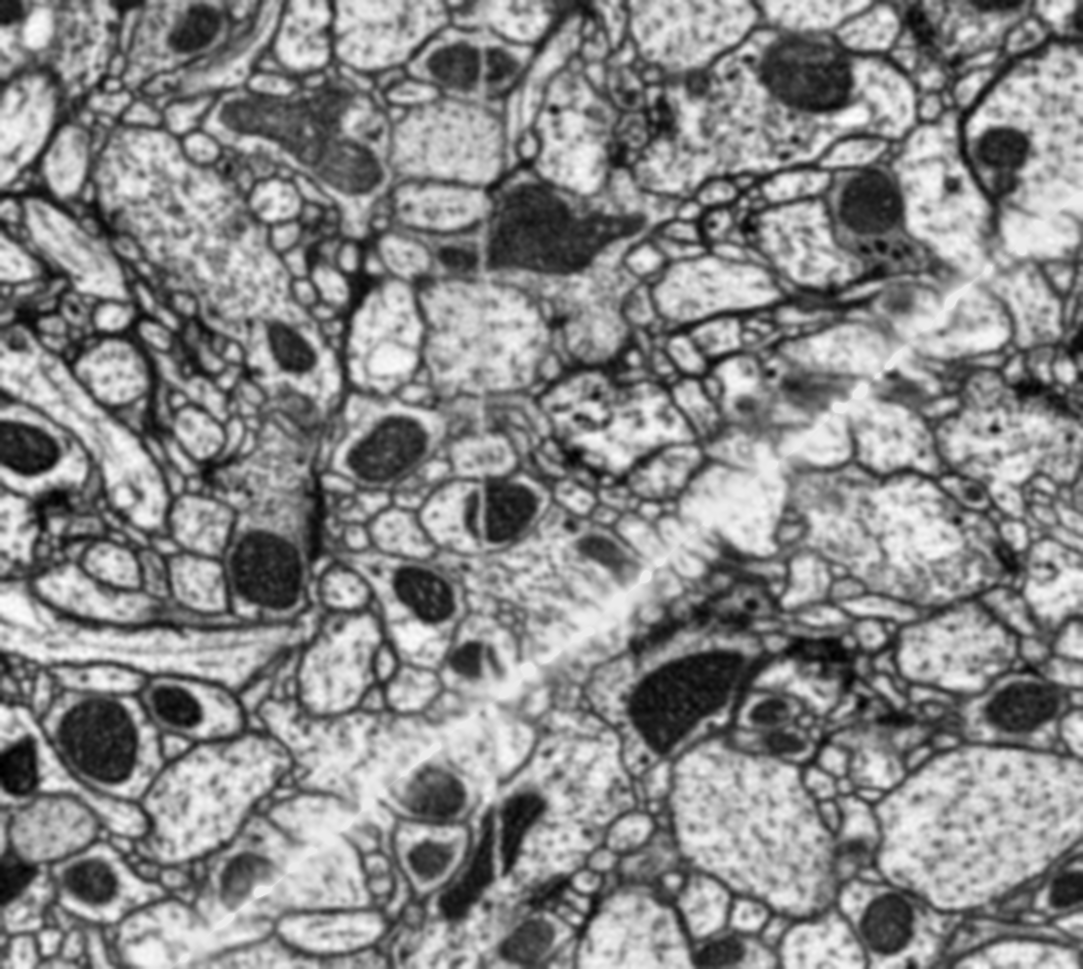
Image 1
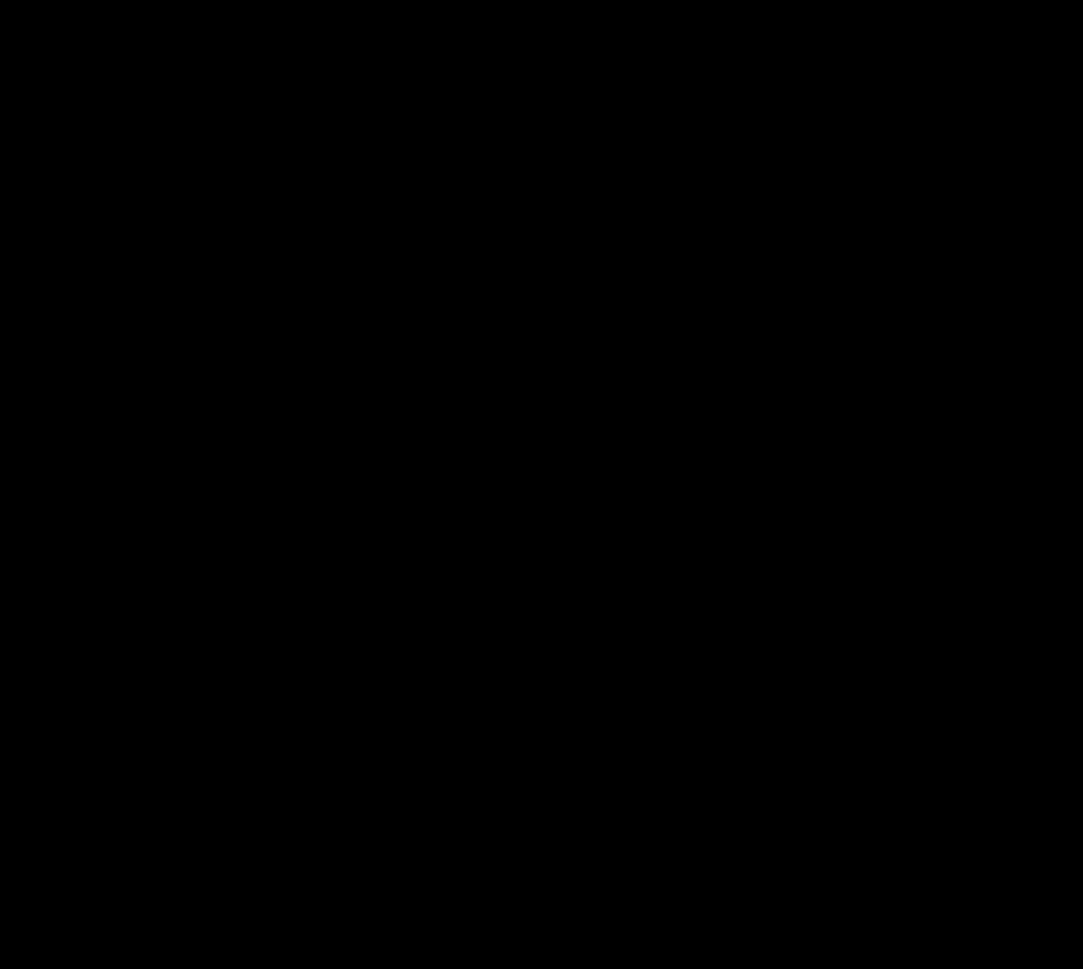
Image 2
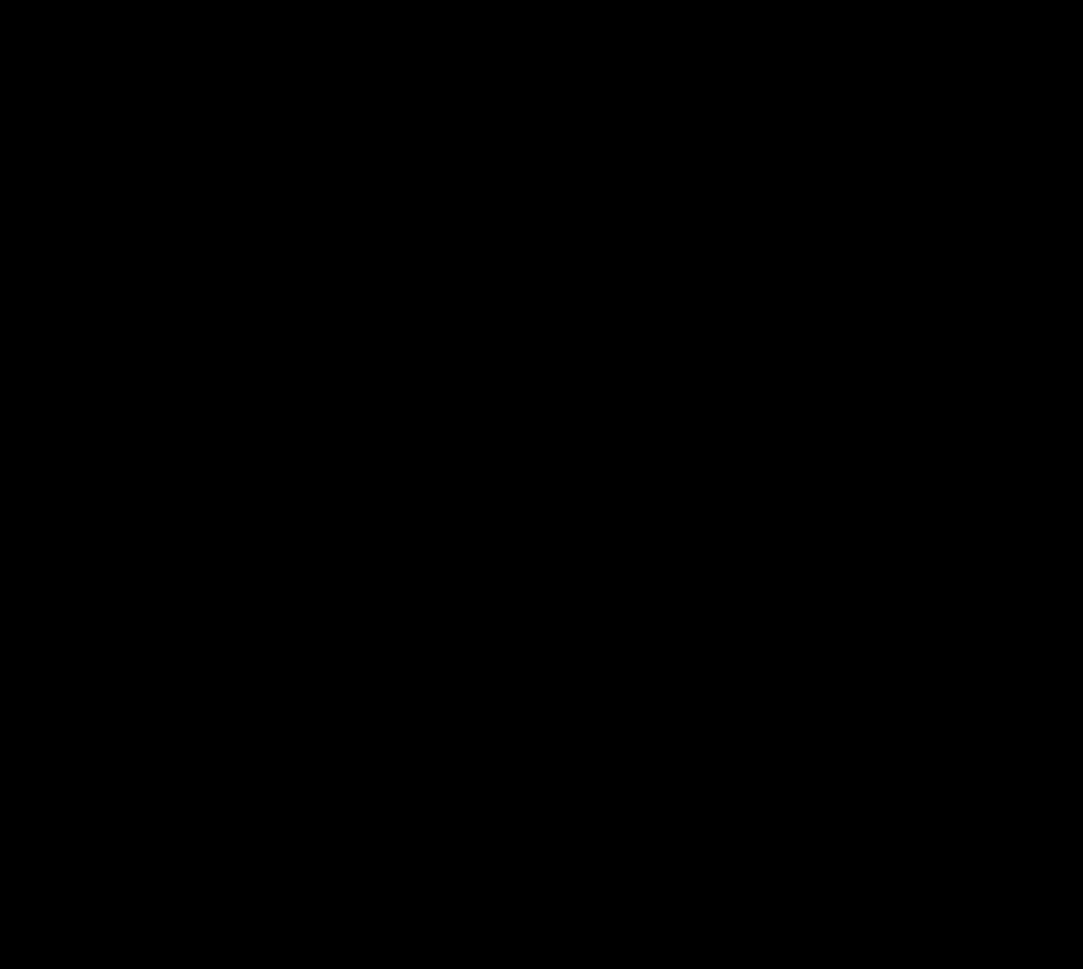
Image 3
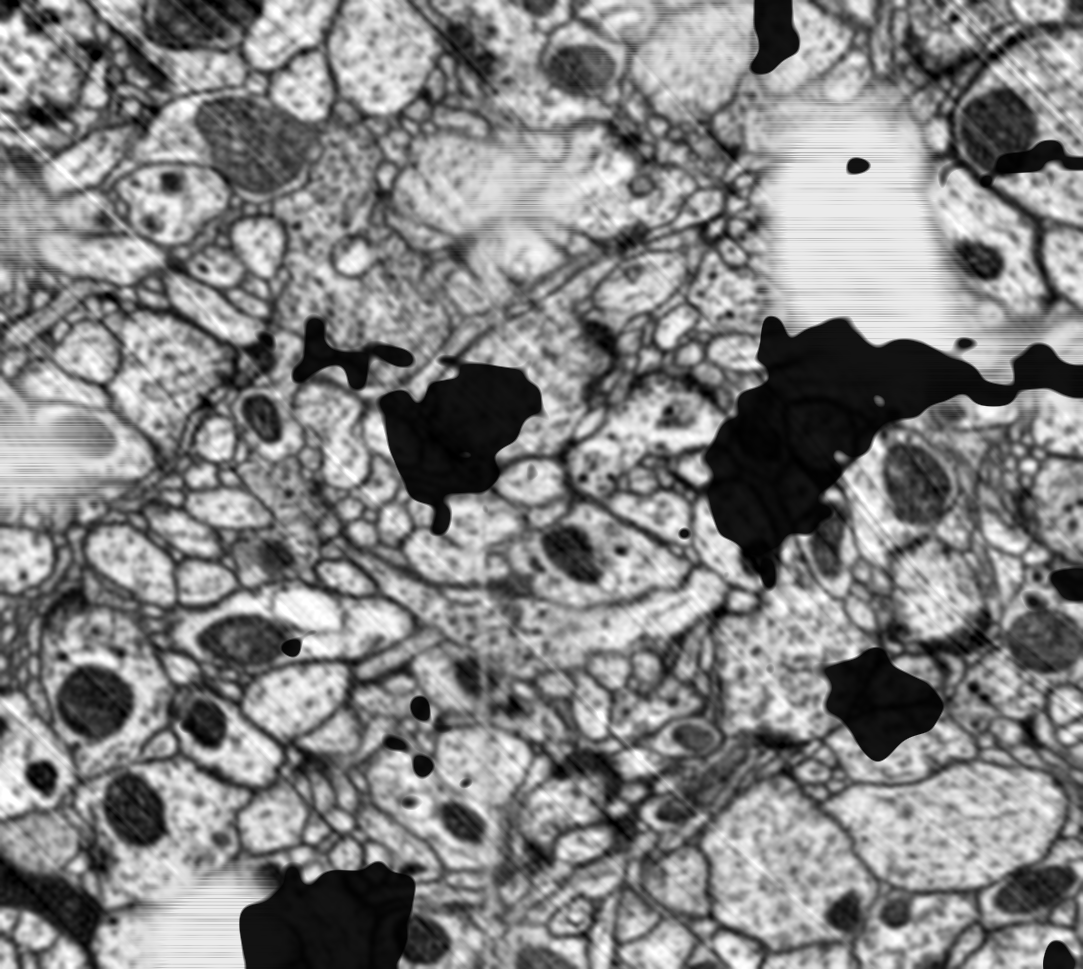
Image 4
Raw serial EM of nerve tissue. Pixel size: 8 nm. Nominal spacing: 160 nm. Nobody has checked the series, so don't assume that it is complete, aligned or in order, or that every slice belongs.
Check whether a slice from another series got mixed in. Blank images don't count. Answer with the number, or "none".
none

